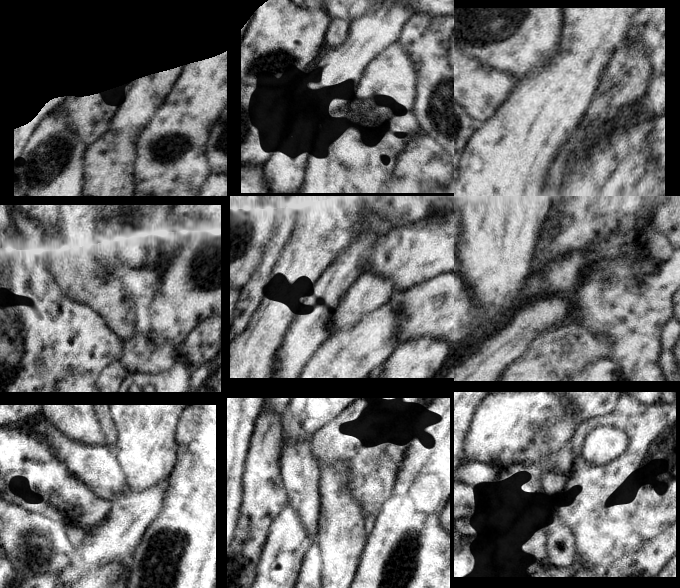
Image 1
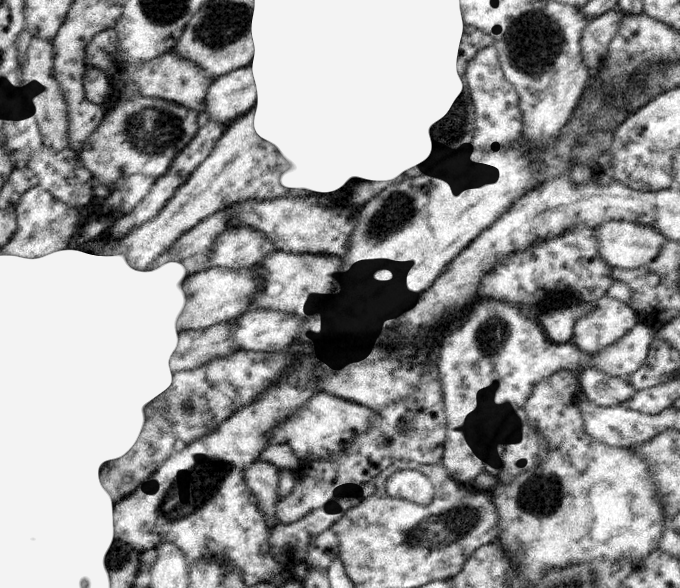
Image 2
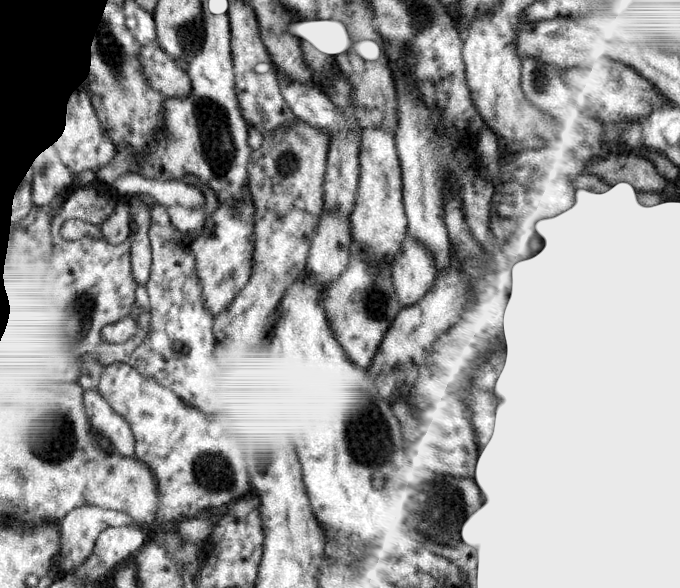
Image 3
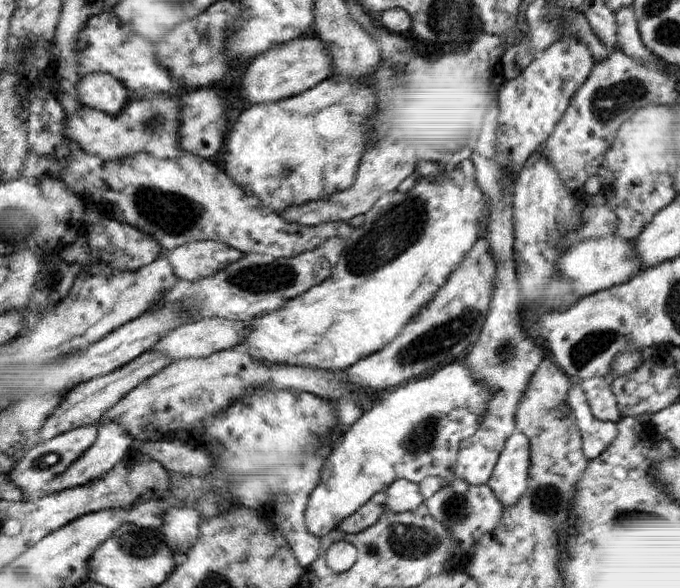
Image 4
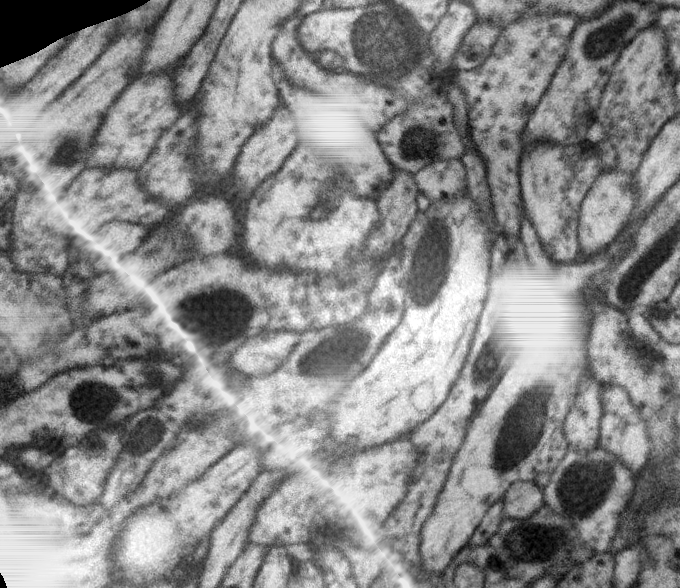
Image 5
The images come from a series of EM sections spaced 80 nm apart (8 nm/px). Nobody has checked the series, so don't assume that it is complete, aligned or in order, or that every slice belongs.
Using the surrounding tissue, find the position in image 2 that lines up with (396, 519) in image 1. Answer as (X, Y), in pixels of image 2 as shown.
(210, 448)

